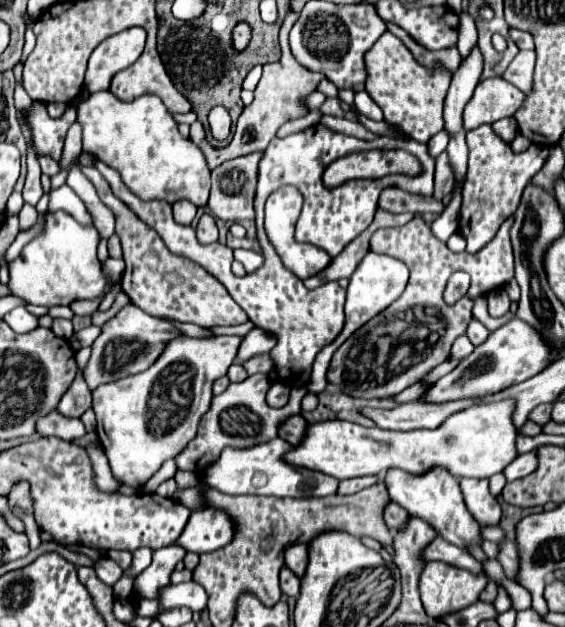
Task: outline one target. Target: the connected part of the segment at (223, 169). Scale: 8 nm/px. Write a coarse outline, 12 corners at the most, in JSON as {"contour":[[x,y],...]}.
{"contour":[[244,156],[212,170],[208,208],[254,220],[258,164]]}

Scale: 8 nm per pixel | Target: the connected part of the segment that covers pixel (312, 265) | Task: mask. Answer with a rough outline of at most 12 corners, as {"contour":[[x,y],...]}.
{"contour":[[282,186],[266,202],[264,228],[300,280],[330,264],[324,250],[294,240],[302,196]]}

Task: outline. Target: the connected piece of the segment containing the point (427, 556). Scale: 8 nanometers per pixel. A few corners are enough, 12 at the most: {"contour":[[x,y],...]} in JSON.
{"contour":[[436,536],[422,554],[424,562],[442,561],[482,572],[482,564],[460,546]]}

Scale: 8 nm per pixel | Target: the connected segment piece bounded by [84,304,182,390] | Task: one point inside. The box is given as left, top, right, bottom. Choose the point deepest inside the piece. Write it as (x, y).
(131, 342)

